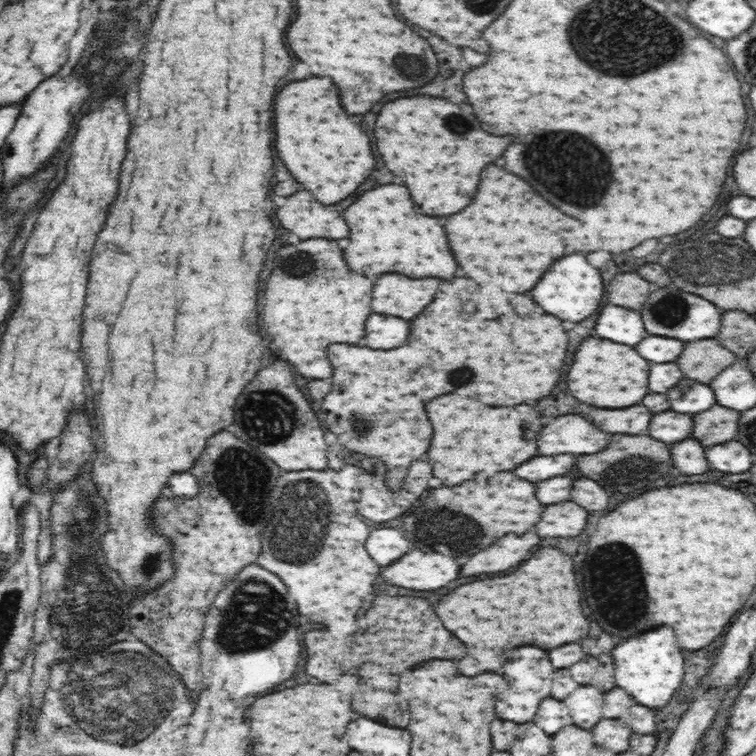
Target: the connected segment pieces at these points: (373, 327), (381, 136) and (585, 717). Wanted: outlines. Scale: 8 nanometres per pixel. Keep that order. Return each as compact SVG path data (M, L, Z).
M372 314L366 320L366 346L378 350L398 348L406 342L410 332L410 324L396 316Z
M434 96L398 98L382 106L374 126L374 140L386 166L394 168L392 172L410 188L418 212L428 216L456 214L466 208L476 194L482 168L502 156L510 144L510 136L492 136L478 130L470 106L462 108Z
M590 683L572 691L563 701L572 724L588 730L594 728L603 719L603 696L604 693Z

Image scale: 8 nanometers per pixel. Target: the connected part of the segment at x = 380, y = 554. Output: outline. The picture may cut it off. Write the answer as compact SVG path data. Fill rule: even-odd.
M378 528L366 540L366 550L380 566L388 566L408 552L408 544L396 528Z

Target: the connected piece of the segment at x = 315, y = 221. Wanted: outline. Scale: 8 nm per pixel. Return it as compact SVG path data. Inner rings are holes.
M296 192L286 198L286 204L276 210L276 218L288 230L298 234L298 238L348 238L348 226L340 212L318 204L312 192Z

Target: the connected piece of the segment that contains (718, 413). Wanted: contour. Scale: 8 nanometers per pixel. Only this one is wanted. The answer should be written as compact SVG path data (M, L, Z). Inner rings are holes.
M718 404L711 406L694 416L694 434L689 438L696 438L704 446L728 442L738 432L740 413Z

